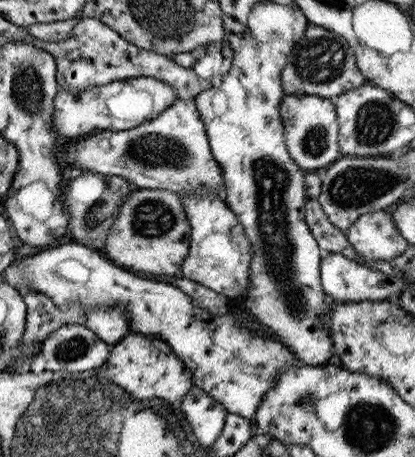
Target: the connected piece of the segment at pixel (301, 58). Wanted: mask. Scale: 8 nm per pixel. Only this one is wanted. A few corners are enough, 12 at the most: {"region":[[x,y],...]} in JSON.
{"region":[[308,23],[280,72],[284,94],[334,99],[367,83],[353,49]]}

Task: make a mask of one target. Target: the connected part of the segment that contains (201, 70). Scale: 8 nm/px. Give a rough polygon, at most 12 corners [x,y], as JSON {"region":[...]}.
{"region":[[225,38],[207,45],[190,69],[218,87],[231,66]]}

